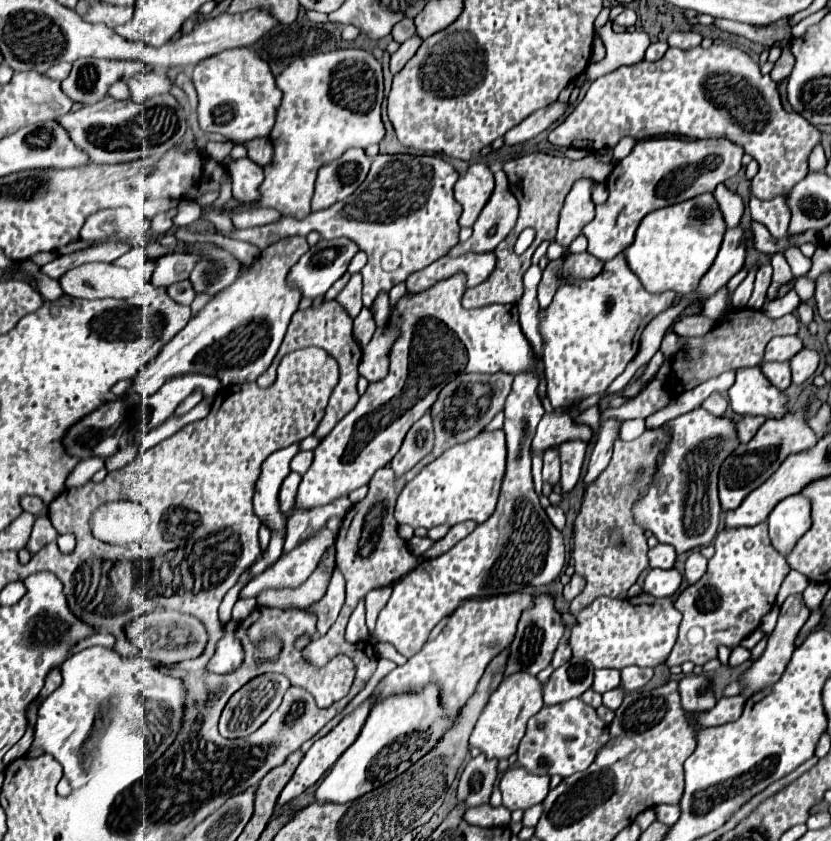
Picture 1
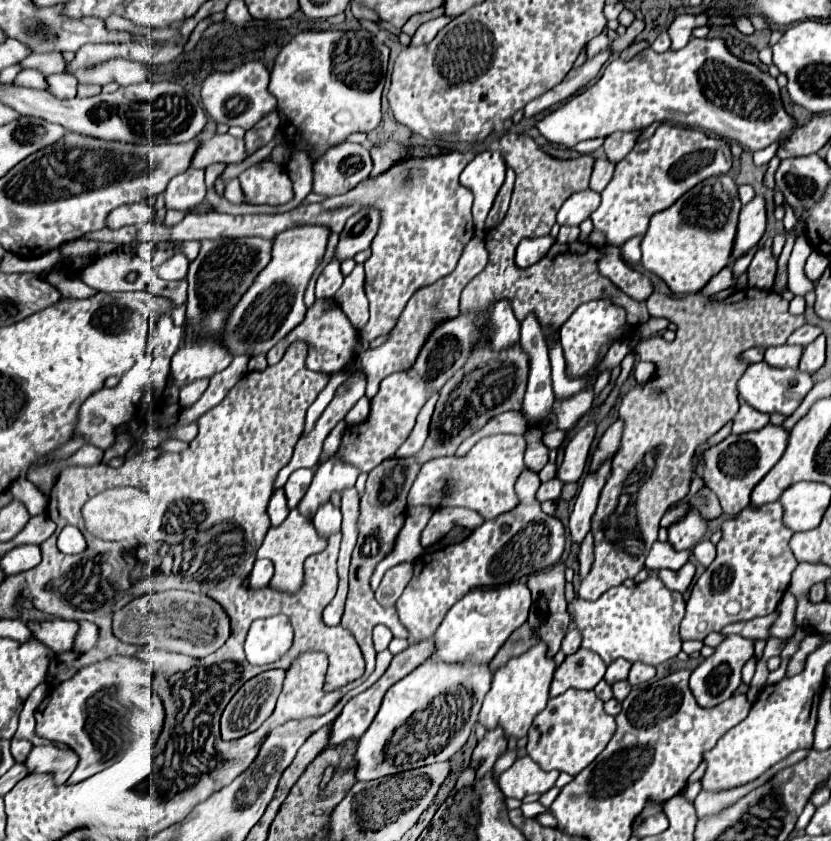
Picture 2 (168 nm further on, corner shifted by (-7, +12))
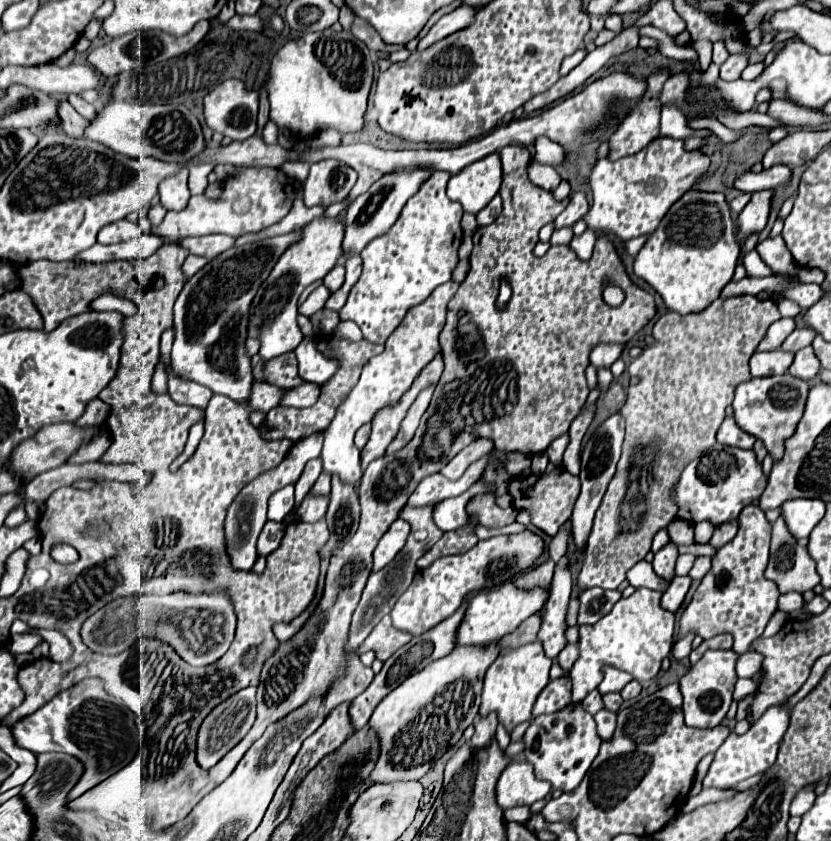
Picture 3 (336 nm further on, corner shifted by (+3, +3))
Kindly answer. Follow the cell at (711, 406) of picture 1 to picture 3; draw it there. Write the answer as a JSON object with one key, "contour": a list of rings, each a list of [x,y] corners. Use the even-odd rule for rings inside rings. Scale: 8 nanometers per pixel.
{"contour":[[[738,295],[738,297],[728,297],[728,299],[716,299],[708,309],[704,309],[702,313],[692,313],[692,315],[680,315],[680,313],[674,313],[674,311],[668,311],[664,313],[652,327],[652,337],[654,337],[654,345],[646,347],[644,353],[640,357],[636,357],[630,365],[630,375],[638,375],[640,377],[640,383],[632,385],[628,389],[628,399],[622,407],[622,415],[626,419],[626,437],[624,437],[624,445],[622,445],[622,457],[618,461],[618,471],[614,475],[614,479],[610,481],[608,485],[608,491],[596,511],[596,519],[594,519],[594,527],[590,531],[590,537],[588,537],[588,543],[586,543],[586,551],[584,551],[584,565],[582,565],[582,571],[578,575],[578,587],[584,591],[584,589],[590,589],[590,587],[602,587],[602,589],[618,589],[620,583],[624,581],[626,577],[626,571],[642,561],[646,557],[646,553],[650,551],[652,547],[652,539],[654,535],[664,529],[670,521],[676,519],[676,513],[674,513],[674,503],[670,501],[670,489],[674,489],[674,481],[678,481],[678,473],[682,473],[682,469],[686,467],[686,461],[692,461],[694,457],[698,457],[698,453],[702,453],[702,449],[708,449],[710,445],[716,443],[716,433],[718,433],[718,427],[720,423],[724,421],[724,411],[726,407],[732,403],[732,397],[734,397],[734,389],[736,385],[744,383],[750,379],[750,371],[748,371],[748,359],[752,357],[752,353],[756,351],[758,343],[762,341],[762,337],[766,335],[766,329],[780,319],[780,311],[778,311],[778,305],[774,299],[758,299],[754,295]]]}

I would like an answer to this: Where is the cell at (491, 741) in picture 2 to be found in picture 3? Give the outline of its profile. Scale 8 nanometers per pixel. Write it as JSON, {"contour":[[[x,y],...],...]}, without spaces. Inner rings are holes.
{"contour":[[[490,713],[486,717],[476,717],[476,721],[474,721],[474,735],[472,735],[470,743],[474,747],[486,747],[492,741],[494,733],[496,733],[496,725],[498,725],[496,713]]]}

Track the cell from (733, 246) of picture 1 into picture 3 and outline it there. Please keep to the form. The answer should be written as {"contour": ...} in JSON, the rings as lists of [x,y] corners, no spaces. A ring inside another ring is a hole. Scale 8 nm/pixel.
{"contour":[[[756,191],[744,211],[738,215],[738,233],[736,237],[748,237],[752,233],[760,233],[766,227],[770,215],[770,201],[774,191]]]}

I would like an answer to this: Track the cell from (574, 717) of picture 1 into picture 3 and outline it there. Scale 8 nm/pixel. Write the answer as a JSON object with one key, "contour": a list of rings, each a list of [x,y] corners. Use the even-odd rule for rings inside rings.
{"contour":[[[580,703],[568,705],[558,713],[532,719],[524,735],[524,741],[526,741],[526,749],[524,749],[526,761],[532,763],[534,775],[538,779],[548,781],[552,789],[560,789],[560,791],[572,791],[580,785],[580,781],[584,779],[588,767],[592,765],[600,749],[596,723],[592,715],[582,709]]]}

